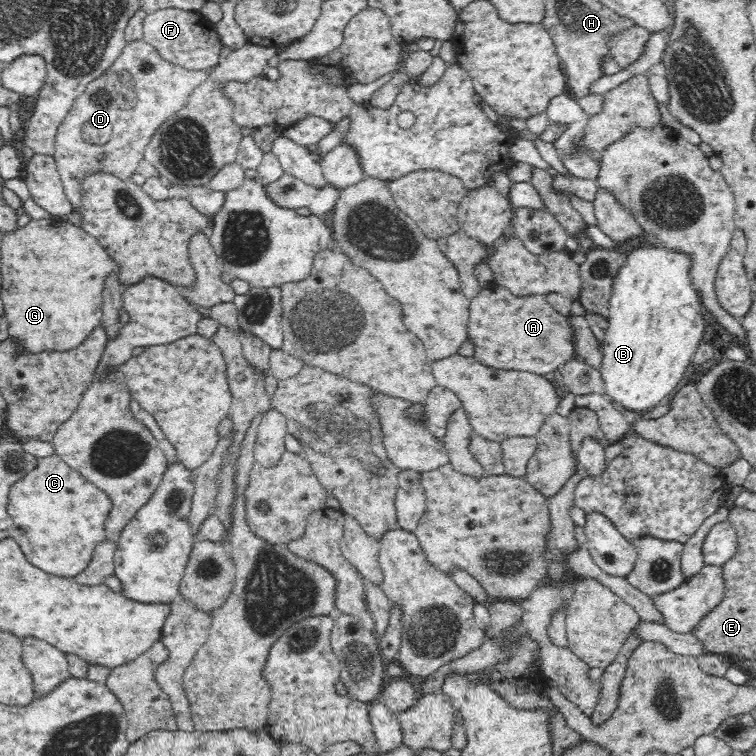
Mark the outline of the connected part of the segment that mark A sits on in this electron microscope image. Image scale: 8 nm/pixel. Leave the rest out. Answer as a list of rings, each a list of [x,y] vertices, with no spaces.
[[[505,288],[483,289],[469,305],[467,338],[474,344],[473,358],[492,369],[526,371],[545,375],[556,371],[576,357],[573,329],[569,323],[569,317],[556,312],[545,300],[545,296],[540,294],[521,298],[512,295],[512,292]]]

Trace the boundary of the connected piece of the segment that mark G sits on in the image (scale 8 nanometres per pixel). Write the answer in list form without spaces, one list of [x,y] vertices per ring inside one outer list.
[[[32,219],[24,227],[20,227],[10,233],[4,233],[1,244],[1,294],[4,302],[5,318],[9,323],[9,338],[14,339],[23,348],[23,352],[29,352],[29,354],[40,354],[40,352],[46,351],[64,352],[78,348],[79,344],[92,333],[92,330],[101,325],[103,320],[105,278],[108,275],[112,276],[112,274],[119,276],[118,265],[108,256],[107,251],[104,250],[100,242],[84,231],[82,227],[77,227],[64,219]]]

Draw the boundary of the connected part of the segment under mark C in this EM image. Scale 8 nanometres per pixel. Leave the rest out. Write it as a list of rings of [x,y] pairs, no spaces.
[[[54,454],[46,458],[37,458],[36,468],[12,484],[6,510],[13,520],[10,528],[11,537],[19,544],[28,562],[47,574],[75,578],[88,568],[96,545],[106,539],[105,522],[112,510],[112,503],[107,493]]]

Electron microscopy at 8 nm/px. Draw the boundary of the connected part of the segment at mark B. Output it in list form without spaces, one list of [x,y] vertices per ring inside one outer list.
[[[643,241],[626,254],[613,284],[613,294],[609,301],[607,334],[601,342],[602,366],[599,369],[605,386],[605,393],[619,409],[644,414],[658,406],[676,386],[698,350],[700,339],[704,336],[702,302],[699,292],[692,285],[691,260],[683,252],[675,252],[660,245],[650,245]]]

